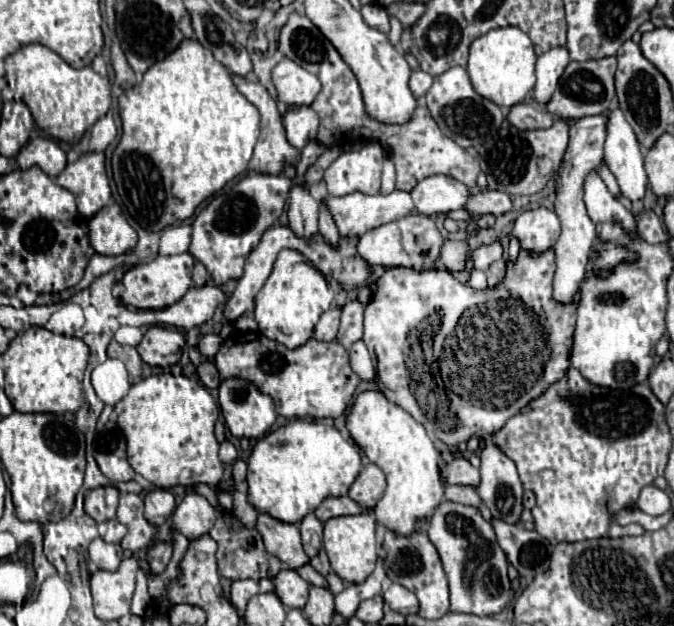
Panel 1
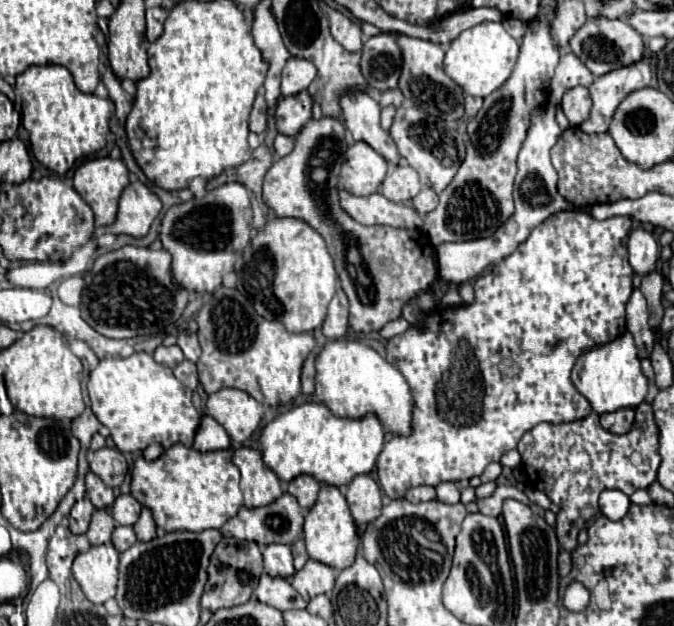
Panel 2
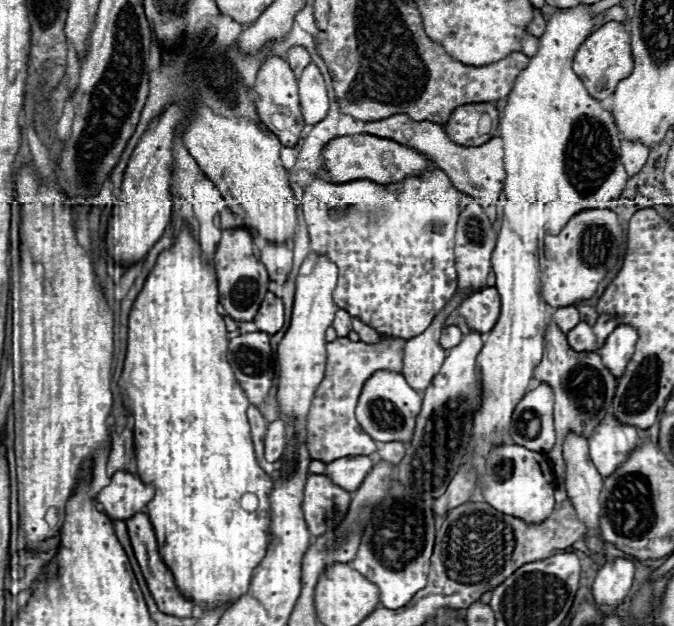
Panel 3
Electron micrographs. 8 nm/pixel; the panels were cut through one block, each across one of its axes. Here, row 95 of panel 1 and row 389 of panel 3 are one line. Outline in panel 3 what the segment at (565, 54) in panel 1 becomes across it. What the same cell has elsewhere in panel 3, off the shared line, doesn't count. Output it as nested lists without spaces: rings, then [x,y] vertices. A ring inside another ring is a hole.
[[[548,384],[530,390],[516,406],[510,422],[510,436],[514,444],[534,452],[550,452],[556,434],[552,424],[554,392]]]

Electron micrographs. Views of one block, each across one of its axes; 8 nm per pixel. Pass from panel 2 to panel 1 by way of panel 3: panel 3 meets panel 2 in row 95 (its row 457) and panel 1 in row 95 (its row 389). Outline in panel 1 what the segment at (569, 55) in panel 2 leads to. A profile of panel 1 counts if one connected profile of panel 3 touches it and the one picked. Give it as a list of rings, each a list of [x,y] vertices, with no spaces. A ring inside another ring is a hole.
[[[602,58],[602,60],[586,60],[586,62],[570,62],[558,82],[556,92],[552,94],[550,102],[546,104],[546,112],[564,116],[564,118],[584,118],[594,114],[604,114],[610,110],[610,104],[616,96],[614,92],[614,72],[616,72],[616,58]]]

